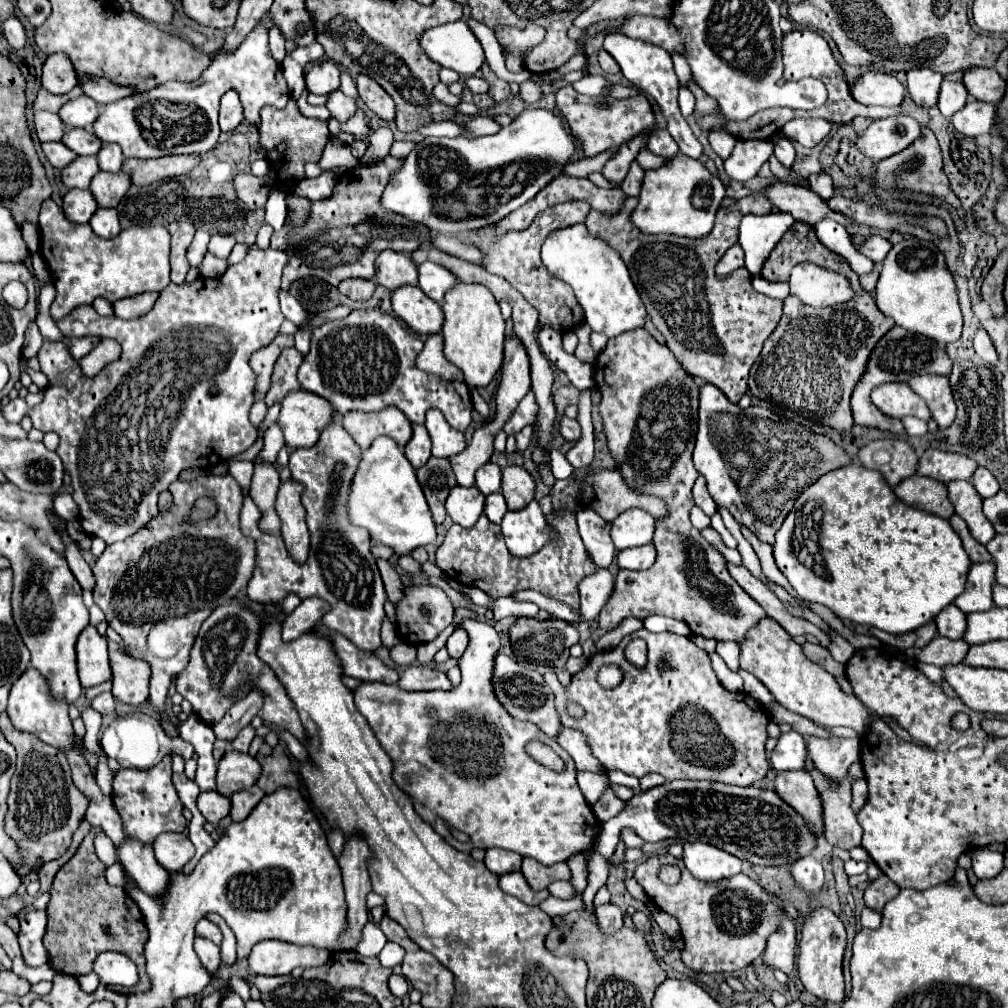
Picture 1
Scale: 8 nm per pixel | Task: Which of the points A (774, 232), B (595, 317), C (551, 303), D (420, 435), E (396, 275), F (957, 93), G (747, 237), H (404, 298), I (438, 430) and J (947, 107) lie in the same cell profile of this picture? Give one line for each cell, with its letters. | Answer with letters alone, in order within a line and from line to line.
A G
B
C
D
E
F J
H
I

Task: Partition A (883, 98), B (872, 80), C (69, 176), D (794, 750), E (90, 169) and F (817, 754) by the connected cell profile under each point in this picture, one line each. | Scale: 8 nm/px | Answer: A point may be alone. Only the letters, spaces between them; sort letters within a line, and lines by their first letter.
A B
C E
D
F

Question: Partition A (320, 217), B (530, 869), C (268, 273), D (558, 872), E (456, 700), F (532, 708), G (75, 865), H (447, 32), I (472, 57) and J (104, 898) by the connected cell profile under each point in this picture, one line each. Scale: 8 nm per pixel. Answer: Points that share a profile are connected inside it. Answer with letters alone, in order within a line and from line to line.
A
B D
C
E
F
G J
H I

